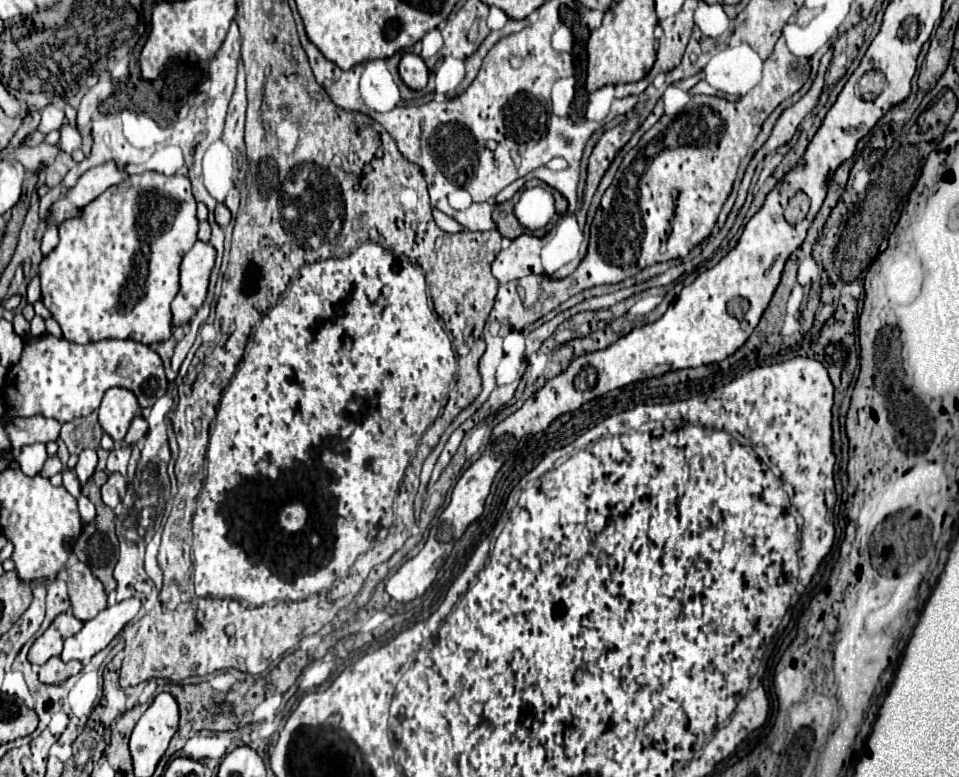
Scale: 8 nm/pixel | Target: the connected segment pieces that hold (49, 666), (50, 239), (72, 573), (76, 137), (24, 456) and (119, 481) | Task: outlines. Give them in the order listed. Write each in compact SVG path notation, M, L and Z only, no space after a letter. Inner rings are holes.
M52 657L48 659L42 667L40 667L40 681L48 683L48 685L60 685L64 683L70 675L72 675L72 665L64 663L60 657Z
M50 223L42 237L42 253L46 255L46 251L52 251L56 245L58 245L58 227L54 223Z
M82 561L68 565L68 593L72 611L80 621L96 617L106 607L106 591Z
M70 125L66 127L60 127L60 140L58 142L58 147L70 154L76 149L80 149L82 146L82 139L80 139L80 133L76 133Z
M34 443L30 447L24 447L22 453L18 455L20 471L28 477L36 477L46 459L48 459L48 455L46 455L46 445L44 443Z
M110 473L101 487L101 496L107 506L114 509L127 491L128 480L120 473Z

